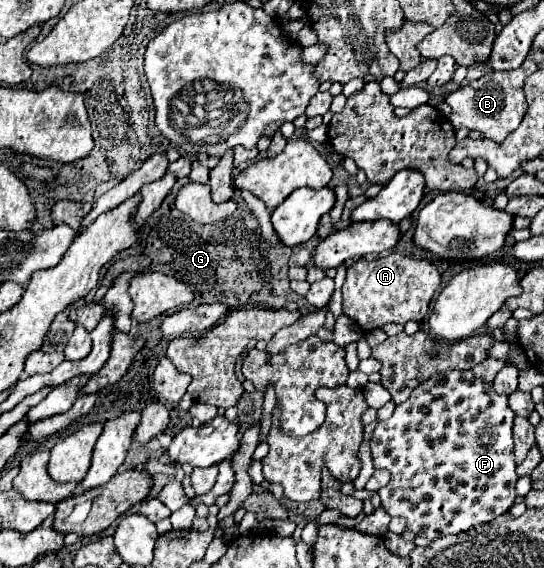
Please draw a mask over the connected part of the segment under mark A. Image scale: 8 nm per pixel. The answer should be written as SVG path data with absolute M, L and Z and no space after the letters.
M399 252L385 256L365 256L347 268L347 278L342 286L343 313L358 323L363 331L383 328L388 323L405 324L409 320L421 322L429 312L433 294L439 288L439 270L423 256Z

